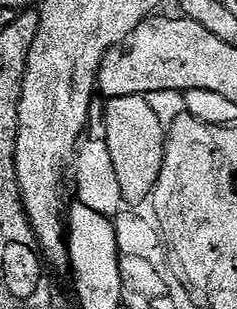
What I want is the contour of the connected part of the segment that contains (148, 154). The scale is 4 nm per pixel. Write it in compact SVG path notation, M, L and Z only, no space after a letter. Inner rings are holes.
M124 93L112 97L107 108L105 139L115 164L117 178L128 205L139 206L150 199L156 189L162 162L165 157L167 130L142 93Z

